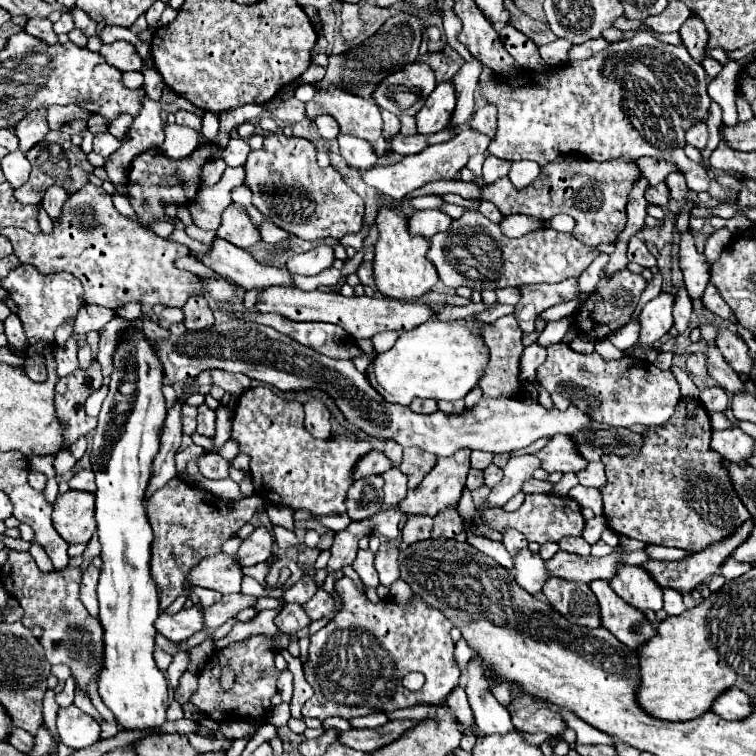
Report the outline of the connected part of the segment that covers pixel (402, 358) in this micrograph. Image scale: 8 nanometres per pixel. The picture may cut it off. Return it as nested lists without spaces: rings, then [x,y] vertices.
[[[431,319],[411,331],[403,331],[389,351],[377,355],[373,363],[375,377],[369,375],[369,381],[383,399],[405,407],[415,397],[435,401],[463,399],[483,377],[491,359],[483,339],[485,327],[487,323],[479,319],[457,319],[449,323]]]

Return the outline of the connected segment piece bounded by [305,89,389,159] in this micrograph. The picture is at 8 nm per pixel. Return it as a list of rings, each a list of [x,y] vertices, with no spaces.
[[[329,89],[329,91],[317,91],[317,95],[305,103],[305,117],[309,119],[315,119],[319,115],[331,115],[339,127],[341,127],[341,133],[347,133],[347,135],[355,135],[359,139],[365,139],[371,143],[375,155],[379,159],[385,159],[387,153],[389,153],[389,143],[387,139],[383,137],[383,121],[381,121],[381,109],[375,105],[375,101],[363,101],[361,97],[355,97],[351,93],[343,93],[343,89]]]

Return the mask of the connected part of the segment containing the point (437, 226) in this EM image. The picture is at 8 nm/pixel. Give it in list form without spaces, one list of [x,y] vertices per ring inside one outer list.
[[[439,209],[435,211],[415,211],[409,219],[409,229],[423,237],[433,237],[441,231],[449,231],[451,217]]]

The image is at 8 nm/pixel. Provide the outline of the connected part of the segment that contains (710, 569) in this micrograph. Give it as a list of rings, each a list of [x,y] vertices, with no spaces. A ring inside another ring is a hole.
[[[747,521],[747,525],[743,525],[743,529],[739,529],[739,533],[733,533],[727,541],[721,541],[719,545],[709,545],[701,553],[693,553],[693,555],[689,555],[687,559],[681,559],[681,561],[655,561],[655,559],[651,559],[651,561],[643,563],[643,567],[651,569],[651,575],[659,581],[659,585],[675,589],[681,595],[689,595],[693,589],[703,585],[711,575],[715,575],[719,571],[719,567],[735,551],[735,547],[739,547],[749,537],[751,529],[753,529],[753,521]]]

